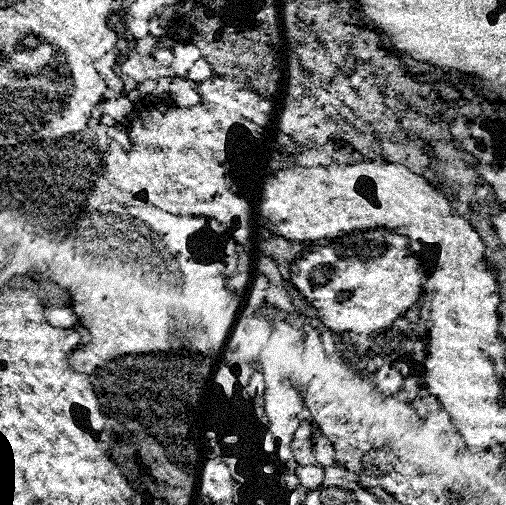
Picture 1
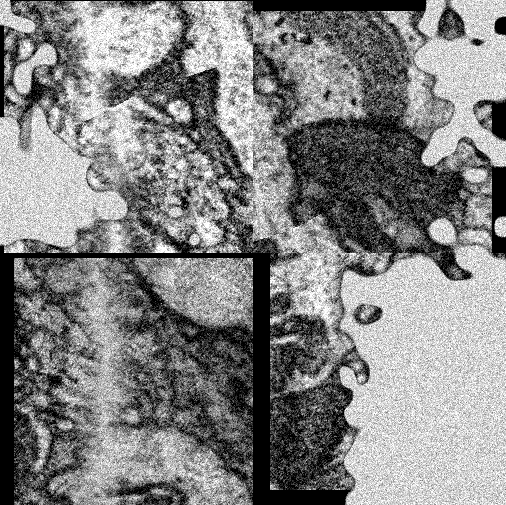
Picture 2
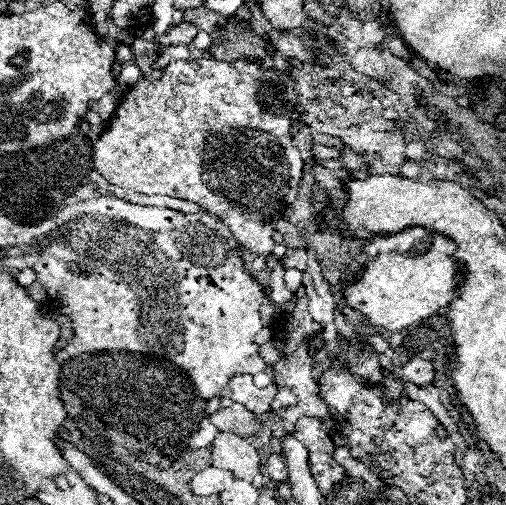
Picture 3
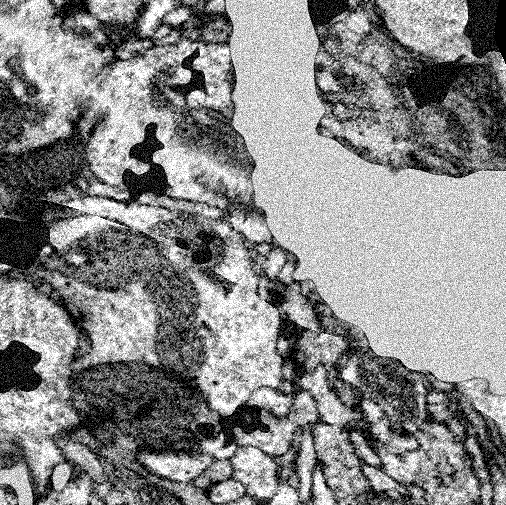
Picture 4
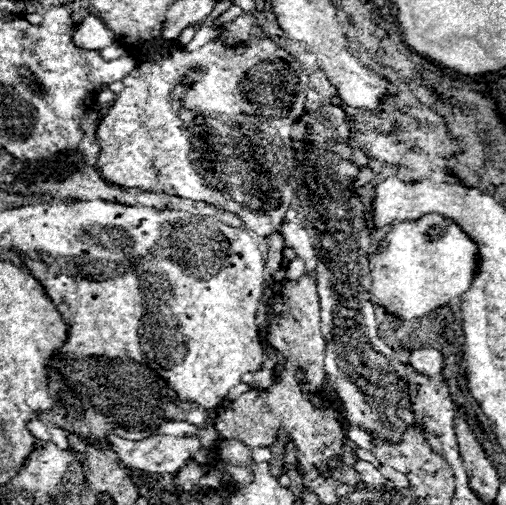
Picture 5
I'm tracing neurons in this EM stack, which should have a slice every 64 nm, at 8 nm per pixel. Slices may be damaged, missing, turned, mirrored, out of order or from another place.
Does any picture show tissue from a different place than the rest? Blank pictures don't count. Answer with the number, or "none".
none

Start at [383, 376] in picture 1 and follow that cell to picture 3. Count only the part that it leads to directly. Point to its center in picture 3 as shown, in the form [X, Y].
[419, 372]

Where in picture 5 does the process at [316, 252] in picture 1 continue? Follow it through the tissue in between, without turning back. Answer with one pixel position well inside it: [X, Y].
[422, 264]

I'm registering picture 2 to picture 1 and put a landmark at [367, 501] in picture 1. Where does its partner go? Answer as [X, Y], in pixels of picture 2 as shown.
[134, 233]

